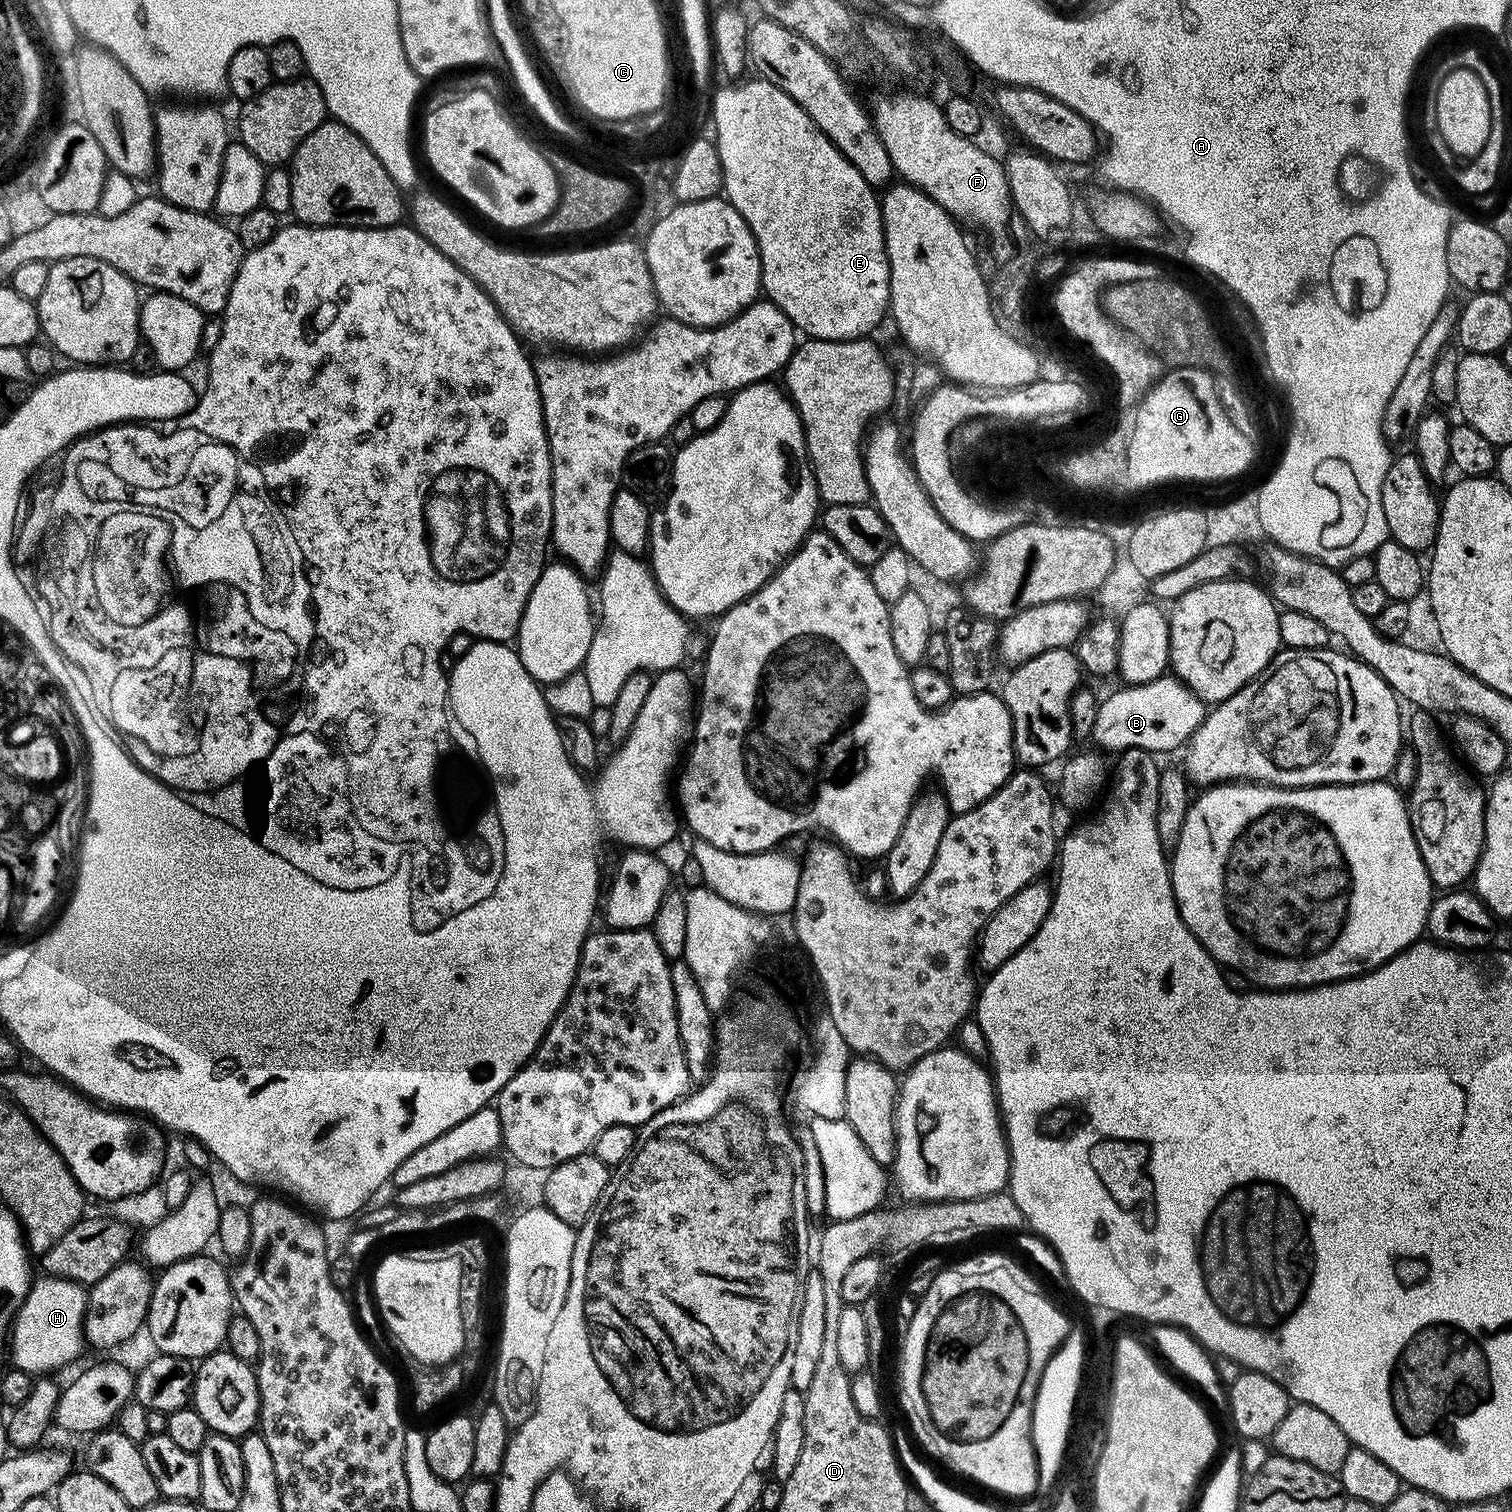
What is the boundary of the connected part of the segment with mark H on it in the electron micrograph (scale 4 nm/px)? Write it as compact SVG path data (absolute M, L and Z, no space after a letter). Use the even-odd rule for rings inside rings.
M47 1274L41 1275L41 1277L41 1280L33 1279L31 1281L28 1297L16 1309L10 1329L11 1363L29 1374L52 1374L55 1368L64 1368L71 1360L78 1359L80 1351L86 1348L84 1312L88 1309L88 1301L85 1289L72 1280L63 1280Z

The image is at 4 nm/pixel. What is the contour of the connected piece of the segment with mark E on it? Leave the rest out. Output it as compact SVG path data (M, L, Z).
M755 79L729 83L729 88L717 92L715 89L710 100L710 119L716 123L714 143L723 172L722 192L742 214L756 240L763 295L777 304L805 337L813 340L867 337L890 308L890 266L877 193L790 94L769 80Z

